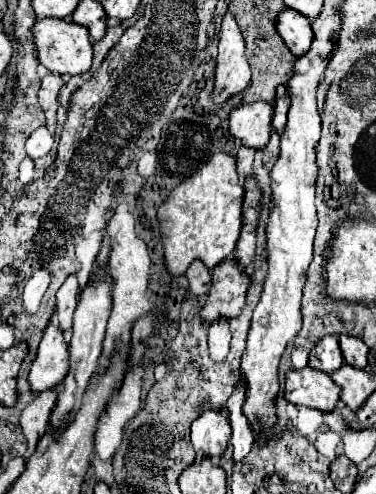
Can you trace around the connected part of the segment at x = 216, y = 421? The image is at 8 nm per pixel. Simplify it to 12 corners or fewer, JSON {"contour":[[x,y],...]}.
{"contour":[[203,410],[191,422],[197,456],[217,460],[229,444],[229,418]]}

